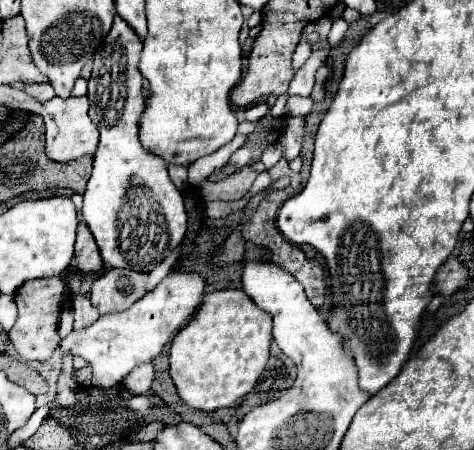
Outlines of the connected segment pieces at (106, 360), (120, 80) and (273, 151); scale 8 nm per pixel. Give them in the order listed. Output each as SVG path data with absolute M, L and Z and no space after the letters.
M169 273L153 291L145 293L129 309L101 315L85 329L71 331L61 339L63 355L83 357L93 367L93 381L101 387L117 385L139 363L153 361L163 345L175 335L195 313L203 297L205 281L197 273Z
M117 15L105 43L95 53L95 65L89 79L89 113L95 125L99 125L101 141L93 161L93 173L85 187L85 205L81 211L81 219L89 225L95 241L99 245L101 257L109 267L123 267L133 271L151 271L157 263L161 263L185 237L187 231L187 211L183 205L183 197L177 187L171 183L167 175L167 163L153 153L147 153L139 145L139 117L145 109L145 97L141 95L143 77L139 73L139 53L141 39L139 35Z
M279 143L269 145L269 147L263 151L263 155L261 155L261 161L263 161L265 169L271 169L279 159L283 159L283 147L281 147Z

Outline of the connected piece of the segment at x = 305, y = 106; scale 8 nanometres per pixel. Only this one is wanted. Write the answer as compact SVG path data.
M289 95L287 99L287 105L285 105L285 115L291 117L291 115L297 115L297 117L305 117L309 111L311 111L311 97L293 97Z

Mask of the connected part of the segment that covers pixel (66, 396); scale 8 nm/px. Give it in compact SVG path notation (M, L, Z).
M73 357L63 359L63 373L61 373L57 395L55 395L55 403L63 405L63 407L69 407L69 405L75 403L75 387L77 387L77 383L71 379L71 371L73 371L71 363L73 363Z

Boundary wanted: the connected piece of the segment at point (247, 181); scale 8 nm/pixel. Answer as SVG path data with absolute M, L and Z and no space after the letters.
M241 167L241 169L237 169L233 175L229 175L223 181L217 181L217 183L203 181L201 183L201 195L203 195L205 201L239 199L241 195L245 195L249 191L255 177L257 177L257 171L253 171L251 167Z

